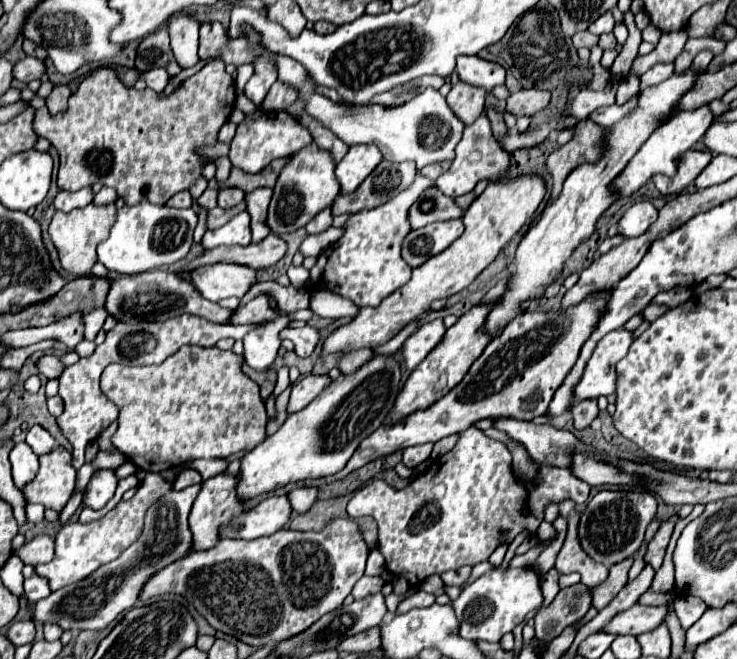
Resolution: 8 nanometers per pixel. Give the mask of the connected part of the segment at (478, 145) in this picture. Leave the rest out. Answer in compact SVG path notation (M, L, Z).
M480 115L472 125L468 125L464 129L462 141L456 147L456 157L454 157L450 169L436 179L436 187L448 197L460 197L460 195L470 193L478 181L482 181L482 179L496 181L496 179L508 175L508 171L510 171L510 153L492 135L488 117Z

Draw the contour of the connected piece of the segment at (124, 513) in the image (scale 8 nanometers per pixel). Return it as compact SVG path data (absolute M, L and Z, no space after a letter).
M146 473L142 485L138 485L136 495L128 501L120 501L102 519L90 521L90 523L80 523L80 521L72 523L70 521L70 523L62 525L58 535L56 535L56 555L54 555L54 559L50 563L38 565L36 573L50 581L52 591L86 579L100 565L110 563L112 559L116 559L122 553L122 549L128 549L134 541L138 541L138 537L142 535L142 529L144 529L144 517L146 517L148 507L154 505L162 495L166 495L172 489L174 489L172 483L166 481L160 473Z

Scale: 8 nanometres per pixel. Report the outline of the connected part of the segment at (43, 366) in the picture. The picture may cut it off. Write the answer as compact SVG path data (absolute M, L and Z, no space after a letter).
M42 355L42 357L36 361L36 367L38 367L38 371L40 371L42 375L46 375L48 379L58 377L58 375L62 373L62 369L64 369L64 365L60 363L60 359L54 357L54 355Z

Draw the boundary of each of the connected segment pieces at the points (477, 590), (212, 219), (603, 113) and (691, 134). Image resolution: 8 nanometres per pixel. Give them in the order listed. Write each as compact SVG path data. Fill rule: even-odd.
M494 569L478 577L472 585L462 589L462 595L452 601L452 609L460 621L460 635L464 639L482 639L498 643L504 633L522 625L528 613L540 609L544 595L540 589L540 575L534 569Z
M246 201L234 205L234 207L228 207L228 209L220 209L220 207L214 207L210 213L208 213L208 229L216 229L220 227L222 223L226 223L228 219L232 219L234 215L238 215L240 211L246 209Z
M638 95L636 97L632 97L632 99L628 99L624 105L610 105L610 107L600 107L600 109L596 109L592 115L590 115L590 119L592 121L598 121L598 123L602 123L602 125L608 125L608 127L612 127L614 123L618 123L620 119L624 119L624 117L628 117L630 113L634 113L638 109Z
M702 105L702 107L694 109L694 111L680 111L670 121L666 121L664 125L660 125L658 129L654 129L654 133L646 139L646 143L640 147L640 151L634 155L634 159L614 179L614 189L618 191L618 197L630 197L648 179L652 179L658 173L674 177L676 171L678 171L678 159L680 159L680 155L684 155L706 133L706 129L712 125L712 119L714 119L714 115L710 113L708 105Z

